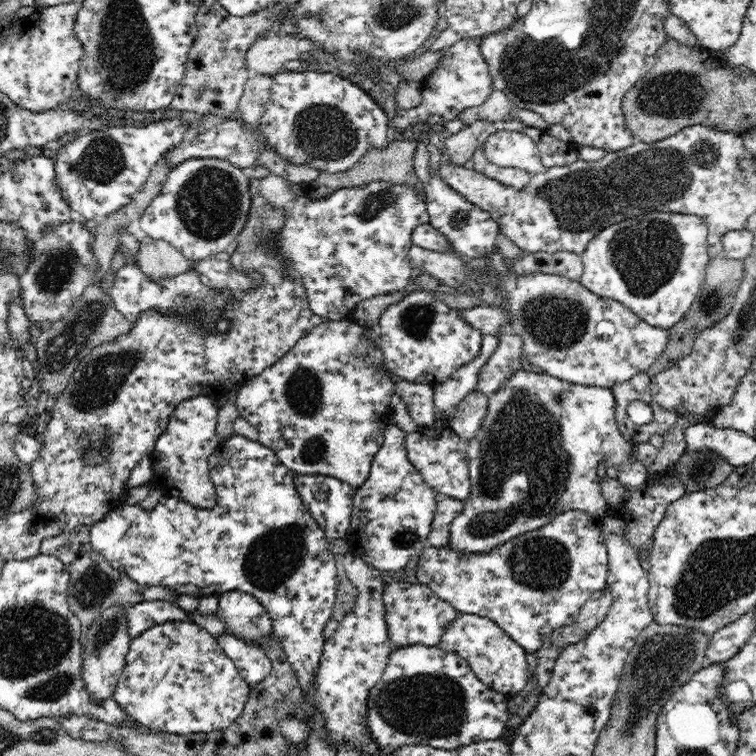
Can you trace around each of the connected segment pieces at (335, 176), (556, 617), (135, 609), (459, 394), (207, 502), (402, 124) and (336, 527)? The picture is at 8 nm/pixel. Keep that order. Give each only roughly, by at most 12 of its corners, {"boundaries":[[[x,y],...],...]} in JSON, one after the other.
{"boundaries":[[[416,141],[370,148],[346,172],[321,172],[309,198],[383,180],[418,184]],[[602,517],[485,553],[424,546],[416,580],[526,652],[607,587]],[[150,600],[126,610],[127,631],[133,639],[146,629],[190,621],[171,602]],[[484,335],[480,354],[433,387],[437,418],[477,389],[478,377],[497,350],[496,335]],[[215,402],[172,412],[150,454],[150,484],[204,510],[221,442]],[[482,37],[443,50],[392,124],[443,127],[493,91]],[[295,474],[296,492],[328,539],[345,539],[356,488]]]}

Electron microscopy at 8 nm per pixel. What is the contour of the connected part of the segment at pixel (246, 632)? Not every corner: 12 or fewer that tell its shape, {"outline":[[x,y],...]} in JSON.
{"outline":[[255,596],[218,597],[224,635],[262,646],[272,619]]}

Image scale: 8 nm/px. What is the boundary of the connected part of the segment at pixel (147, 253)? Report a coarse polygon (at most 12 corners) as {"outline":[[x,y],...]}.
{"outline":[[146,235],[137,263],[158,281],[188,272],[192,261],[165,240]]}

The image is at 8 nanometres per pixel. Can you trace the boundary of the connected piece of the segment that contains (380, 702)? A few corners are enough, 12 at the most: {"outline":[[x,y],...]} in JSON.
{"outline":[[438,646],[393,650],[368,695],[383,749],[502,738],[511,697]]}

